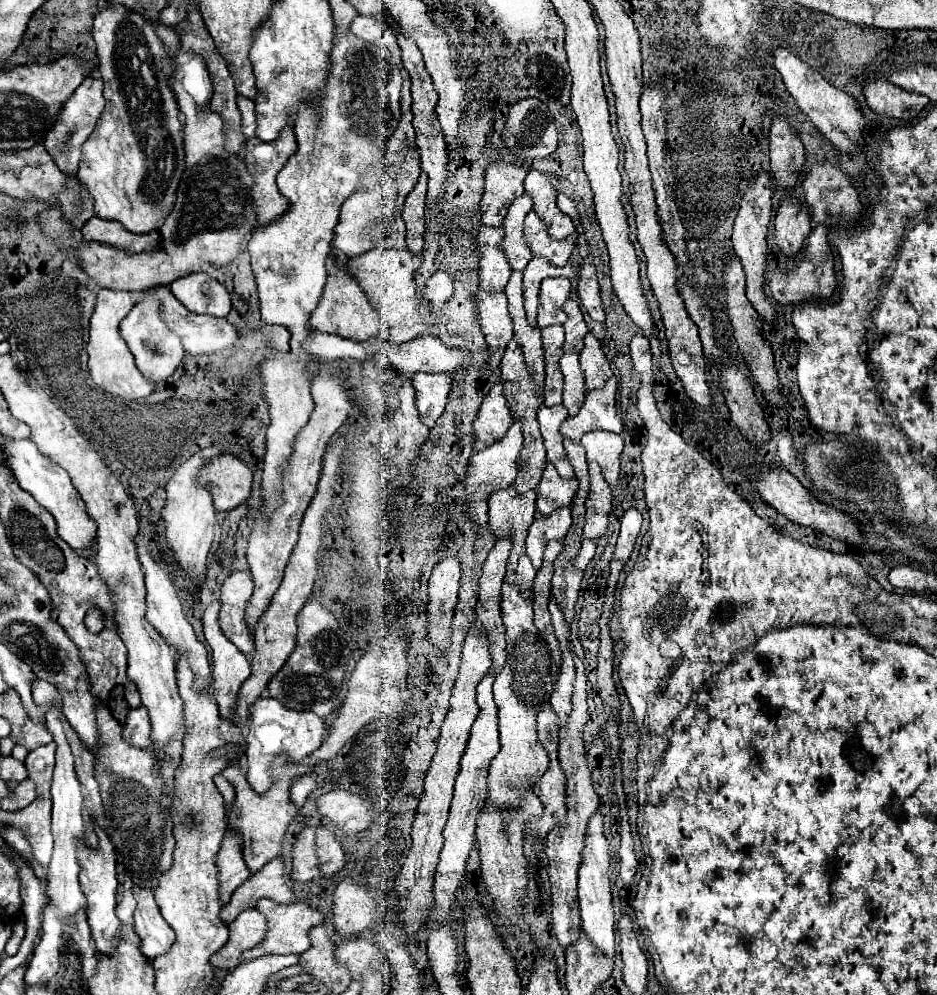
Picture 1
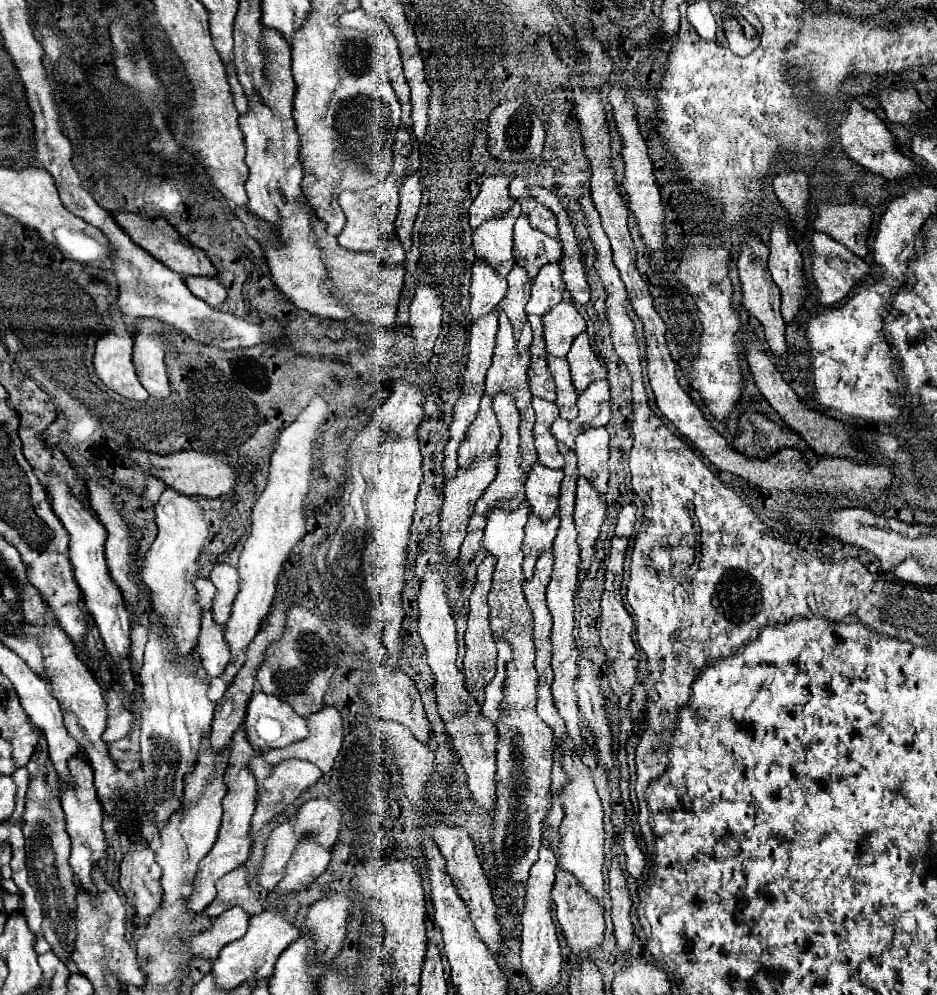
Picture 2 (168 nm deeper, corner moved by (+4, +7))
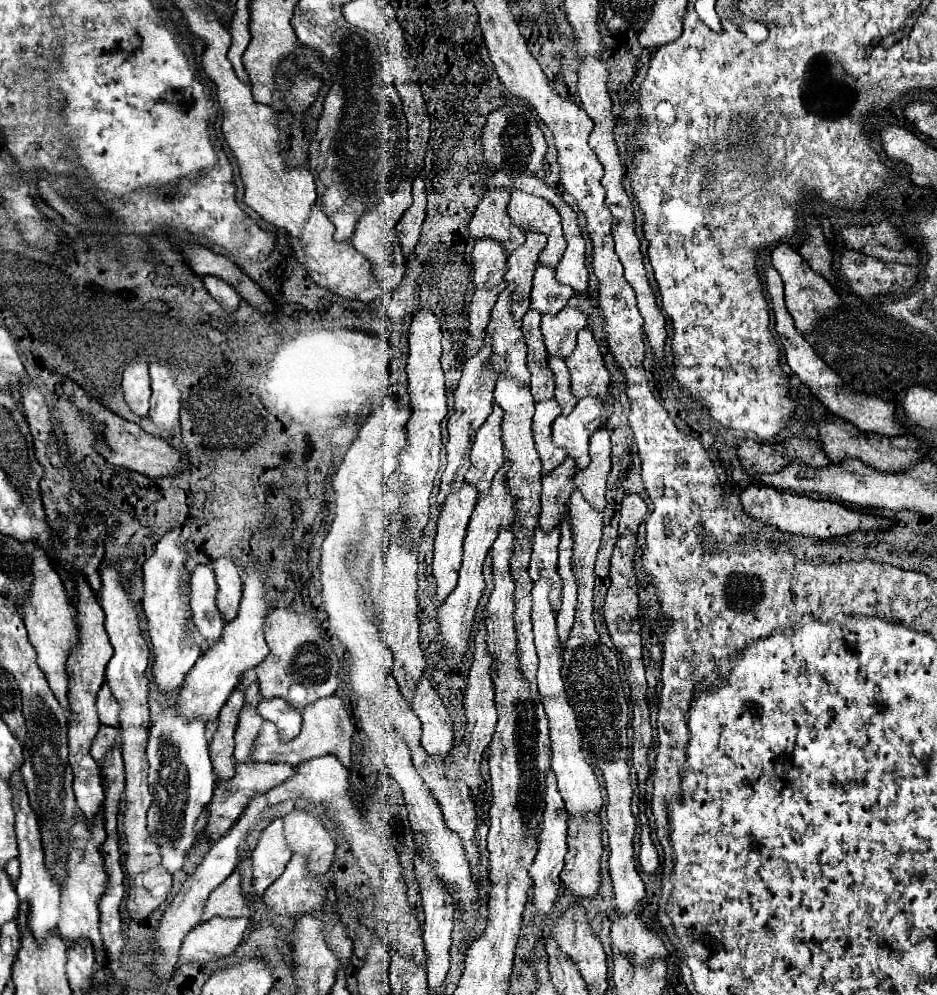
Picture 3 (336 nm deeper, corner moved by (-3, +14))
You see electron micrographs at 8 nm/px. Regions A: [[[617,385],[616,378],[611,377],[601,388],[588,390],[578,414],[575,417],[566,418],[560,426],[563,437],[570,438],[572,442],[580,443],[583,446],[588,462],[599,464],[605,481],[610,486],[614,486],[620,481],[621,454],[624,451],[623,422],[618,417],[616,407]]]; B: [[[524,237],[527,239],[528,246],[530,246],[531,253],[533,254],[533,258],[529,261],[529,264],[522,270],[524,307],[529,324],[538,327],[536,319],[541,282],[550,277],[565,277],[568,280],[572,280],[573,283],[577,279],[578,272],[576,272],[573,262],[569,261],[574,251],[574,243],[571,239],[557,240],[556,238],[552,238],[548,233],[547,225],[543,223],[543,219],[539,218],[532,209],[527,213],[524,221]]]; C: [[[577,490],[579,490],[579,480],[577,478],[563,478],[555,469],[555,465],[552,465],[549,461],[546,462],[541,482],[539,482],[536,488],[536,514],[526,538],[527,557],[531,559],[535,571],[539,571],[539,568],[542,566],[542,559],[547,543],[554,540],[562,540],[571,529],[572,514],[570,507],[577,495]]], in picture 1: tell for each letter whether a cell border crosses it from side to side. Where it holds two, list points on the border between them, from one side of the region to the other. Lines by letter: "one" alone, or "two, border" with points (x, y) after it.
A: two, border (621, 435), (607, 430), (594, 429), (588, 431), (579, 440), (580, 442)
B: two, border (533, 257), (535, 255), (544, 256), (552, 264), (558, 266), (564, 265), (568, 260)
C: two, border (569, 507), (558, 507), (547, 515), (536, 511)

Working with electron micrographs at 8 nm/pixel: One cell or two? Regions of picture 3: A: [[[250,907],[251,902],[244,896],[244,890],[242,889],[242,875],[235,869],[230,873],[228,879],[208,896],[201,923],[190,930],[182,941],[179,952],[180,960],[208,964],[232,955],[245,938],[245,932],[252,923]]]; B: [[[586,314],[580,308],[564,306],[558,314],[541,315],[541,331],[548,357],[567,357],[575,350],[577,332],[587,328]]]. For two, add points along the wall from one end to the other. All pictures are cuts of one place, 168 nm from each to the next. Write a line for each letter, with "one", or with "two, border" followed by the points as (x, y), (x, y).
A: two, border (250, 919), (244, 916), (216, 915), (201, 921)
B: one

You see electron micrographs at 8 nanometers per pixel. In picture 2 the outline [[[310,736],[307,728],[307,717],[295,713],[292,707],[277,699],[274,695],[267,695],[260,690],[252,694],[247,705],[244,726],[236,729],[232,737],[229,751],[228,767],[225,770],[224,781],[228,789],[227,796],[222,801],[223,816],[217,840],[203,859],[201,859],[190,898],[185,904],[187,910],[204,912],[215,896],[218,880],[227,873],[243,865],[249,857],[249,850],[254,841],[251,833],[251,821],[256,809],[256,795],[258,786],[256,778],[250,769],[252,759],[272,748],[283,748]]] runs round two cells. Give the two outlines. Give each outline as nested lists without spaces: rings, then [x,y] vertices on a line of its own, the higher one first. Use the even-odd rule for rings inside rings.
[[[260,690],[252,694],[247,705],[243,728],[251,746],[263,753],[268,749],[287,747],[310,736],[310,730],[307,728],[307,717],[298,715],[287,703],[283,703],[274,695],[262,693]]]
[[[243,727],[236,729],[230,746],[228,767],[224,774],[225,786],[228,792],[222,801],[223,816],[221,827],[211,851],[199,863],[191,896],[187,898],[185,904],[187,910],[204,912],[205,908],[213,902],[217,895],[216,886],[218,880],[227,875],[227,873],[237,869],[239,865],[243,865],[250,855],[249,850],[254,841],[251,833],[251,821],[253,814],[255,814],[256,795],[258,794],[256,778],[252,774],[250,765],[252,759],[262,753],[262,751],[256,750],[256,747],[251,746],[251,742],[248,742],[247,733]]]

